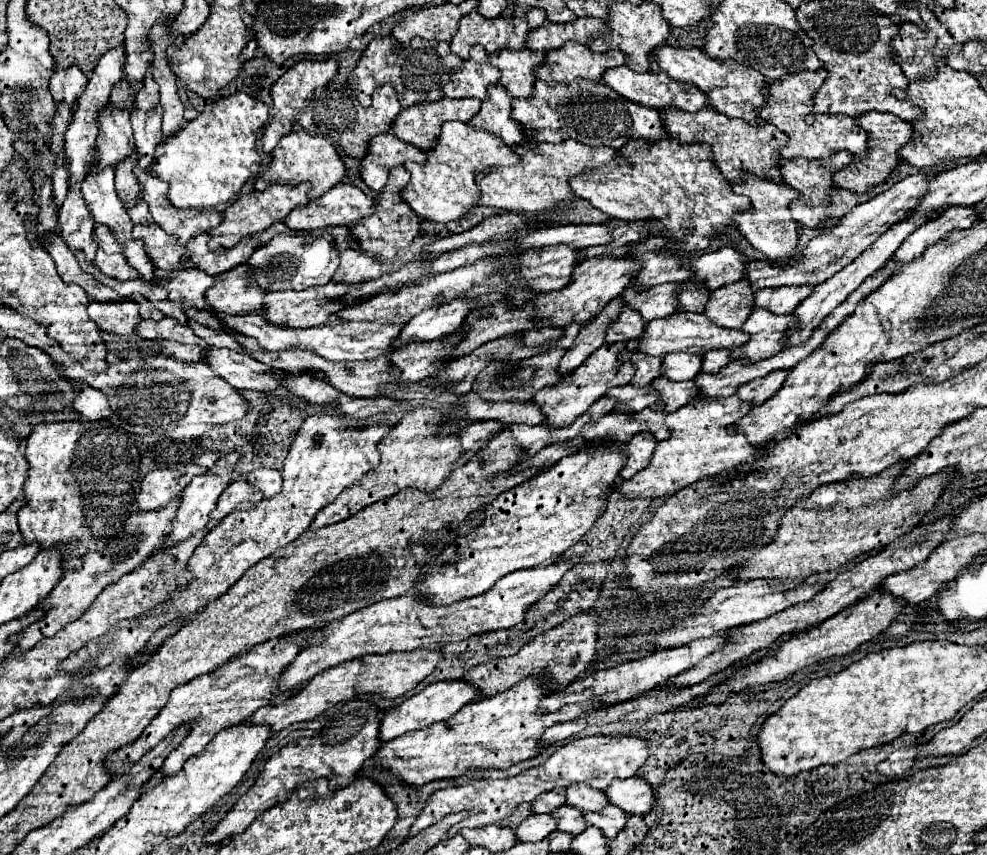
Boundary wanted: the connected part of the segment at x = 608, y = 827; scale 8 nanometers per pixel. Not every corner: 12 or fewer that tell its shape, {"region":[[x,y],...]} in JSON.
{"region":[[614,805],[600,813],[586,813],[588,825],[598,827],[606,839],[626,825],[626,813]]}

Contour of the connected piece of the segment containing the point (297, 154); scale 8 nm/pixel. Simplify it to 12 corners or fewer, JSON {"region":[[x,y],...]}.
{"region":[[294,131],[280,139],[256,191],[312,183],[312,199],[344,181],[336,147]]}

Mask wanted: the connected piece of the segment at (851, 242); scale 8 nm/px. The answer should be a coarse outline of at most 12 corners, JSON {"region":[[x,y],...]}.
{"region":[[922,173],[854,207],[798,265],[746,265],[762,287],[815,286],[854,261],[926,191]]}

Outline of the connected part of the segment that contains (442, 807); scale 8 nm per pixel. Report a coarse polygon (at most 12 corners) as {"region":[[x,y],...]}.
{"region":[[584,737],[510,779],[434,791],[410,833],[474,811],[446,833],[508,817],[544,791],[604,791],[648,757],[638,737]]}

